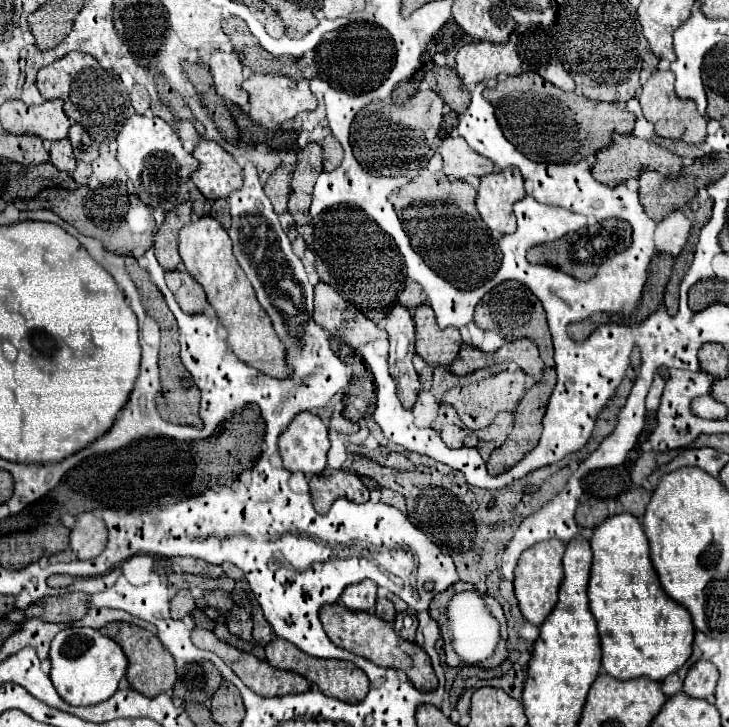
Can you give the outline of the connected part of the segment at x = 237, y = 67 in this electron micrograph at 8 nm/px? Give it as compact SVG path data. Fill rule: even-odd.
M215 51L211 55L209 65L211 65L217 93L229 101L241 105L241 107L247 107L249 105L249 93L245 93L241 87L241 83L243 83L241 67L243 65L241 65L237 53L235 51L231 51L231 53Z

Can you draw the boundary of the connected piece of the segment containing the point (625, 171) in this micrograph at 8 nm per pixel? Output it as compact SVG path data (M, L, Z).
M613 133L613 141L607 145L607 149L599 149L595 153L595 159L597 161L595 161L593 169L591 169L591 175L599 183L605 183L605 185L611 185L611 187L623 183L629 177L637 179L643 169L659 171L661 175L677 175L681 171L681 165L683 165L679 155L663 149L661 145L645 141L645 139L639 139L635 135L621 135L621 133Z

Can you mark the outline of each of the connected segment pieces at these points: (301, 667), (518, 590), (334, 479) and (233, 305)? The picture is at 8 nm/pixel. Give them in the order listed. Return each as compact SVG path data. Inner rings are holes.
M275 639L271 641L267 647L265 647L265 655L267 655L267 661L277 667L277 669L287 669L287 671L295 671L299 675L303 675L305 679L309 679L311 683L315 683L321 693L329 695L329 697L335 697L335 699L341 699L345 703L357 703L361 701L367 691L369 691L369 679L367 675L357 667L353 665L353 661L341 661L341 659L319 659L319 657L311 657L307 653L303 653L301 649L297 649L295 645L291 645L289 641L285 639Z
M539 541L519 557L515 569L515 581L513 581L515 595L523 617L533 625L541 625L557 603L557 589L563 579L563 567L561 567L563 551L565 551L563 541Z
M325 469L309 479L311 501L319 513L327 513L335 499L345 497L355 503L365 503L369 499L369 489L361 483L355 473L345 469Z
M193 217L193 221L179 231L179 255L185 269L203 285L207 301L227 329L227 341L233 353L265 375L285 377L289 373L285 365L285 345L275 335L265 309L255 299L255 291L231 251L231 239L223 225L213 217Z

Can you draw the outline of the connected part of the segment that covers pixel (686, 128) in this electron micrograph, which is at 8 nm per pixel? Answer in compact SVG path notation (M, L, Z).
M655 69L653 75L643 83L643 91L641 91L641 107L643 107L643 115L649 123L653 123L655 133L661 137L669 137L669 139L681 139L685 143L697 143L705 139L705 125L707 121L699 115L697 105L689 99L681 99L677 97L675 89L673 89L673 71L659 71Z

